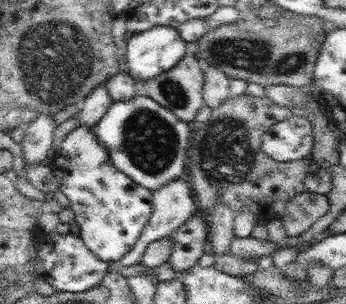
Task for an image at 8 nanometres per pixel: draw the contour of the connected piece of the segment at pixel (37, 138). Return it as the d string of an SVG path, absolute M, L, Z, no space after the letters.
M41 115L36 118L25 132L21 141L23 146L23 158L25 158L25 170L27 166L35 166L37 163L45 163L47 153L52 148L55 134L55 123L51 116Z

